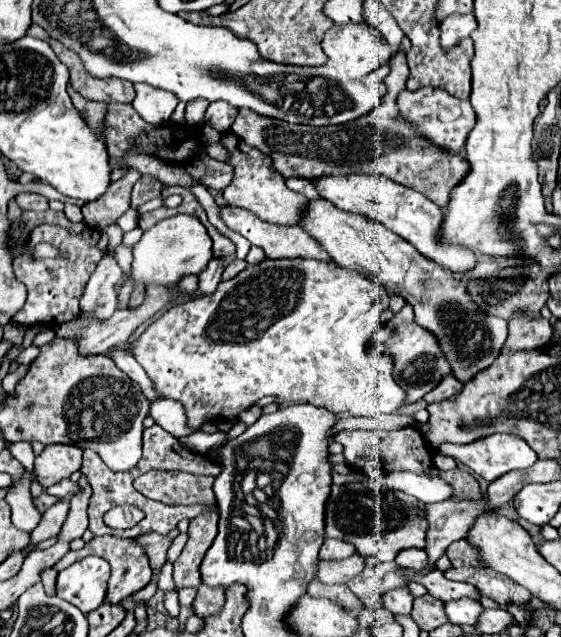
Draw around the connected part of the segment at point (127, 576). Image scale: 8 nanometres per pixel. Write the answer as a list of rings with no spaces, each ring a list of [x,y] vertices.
[[[100,536],[100,538],[92,538],[82,550],[70,550],[64,558],[58,560],[58,564],[54,564],[54,568],[64,568],[64,566],[70,566],[74,564],[76,560],[82,560],[90,554],[96,554],[100,558],[104,558],[110,566],[112,566],[112,576],[108,580],[108,592],[106,592],[106,604],[118,604],[122,602],[124,598],[128,598],[130,594],[138,592],[140,588],[144,588],[150,578],[152,578],[152,568],[148,564],[148,556],[144,552],[142,546],[134,544],[132,538],[114,538],[114,536]]]

